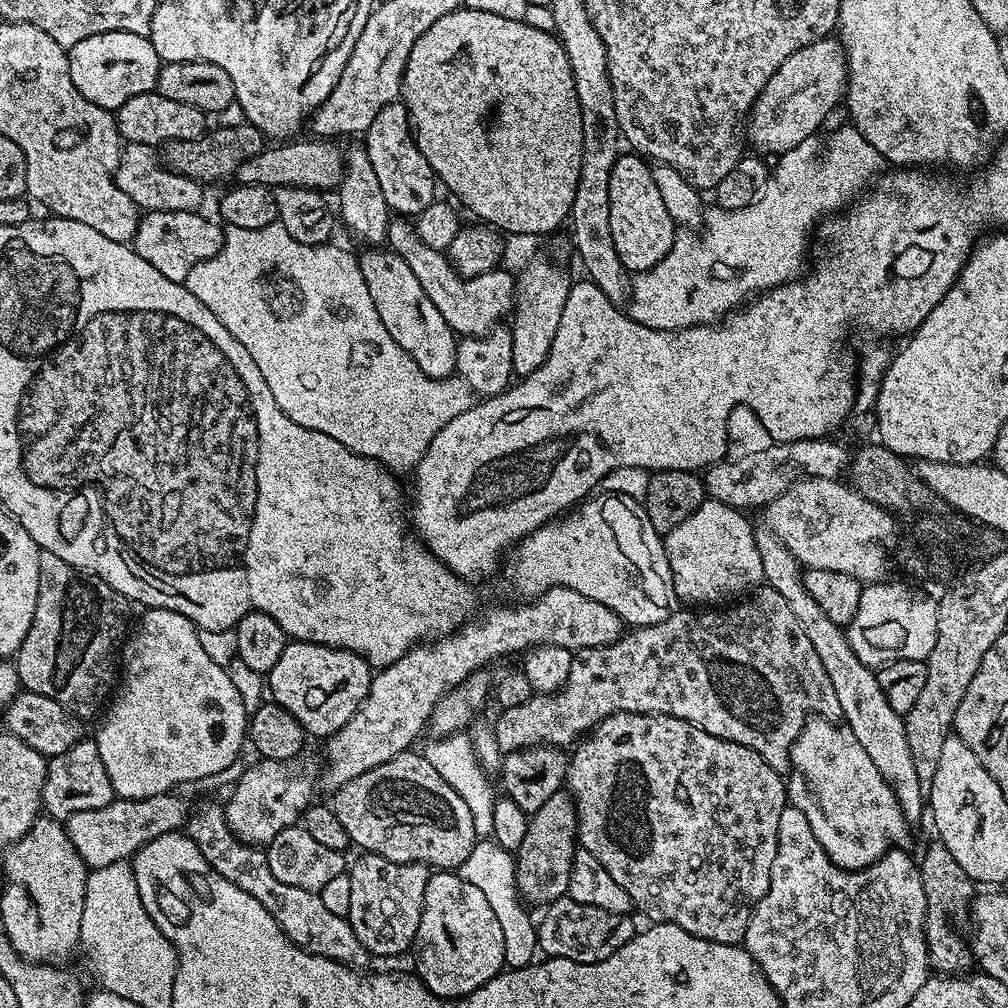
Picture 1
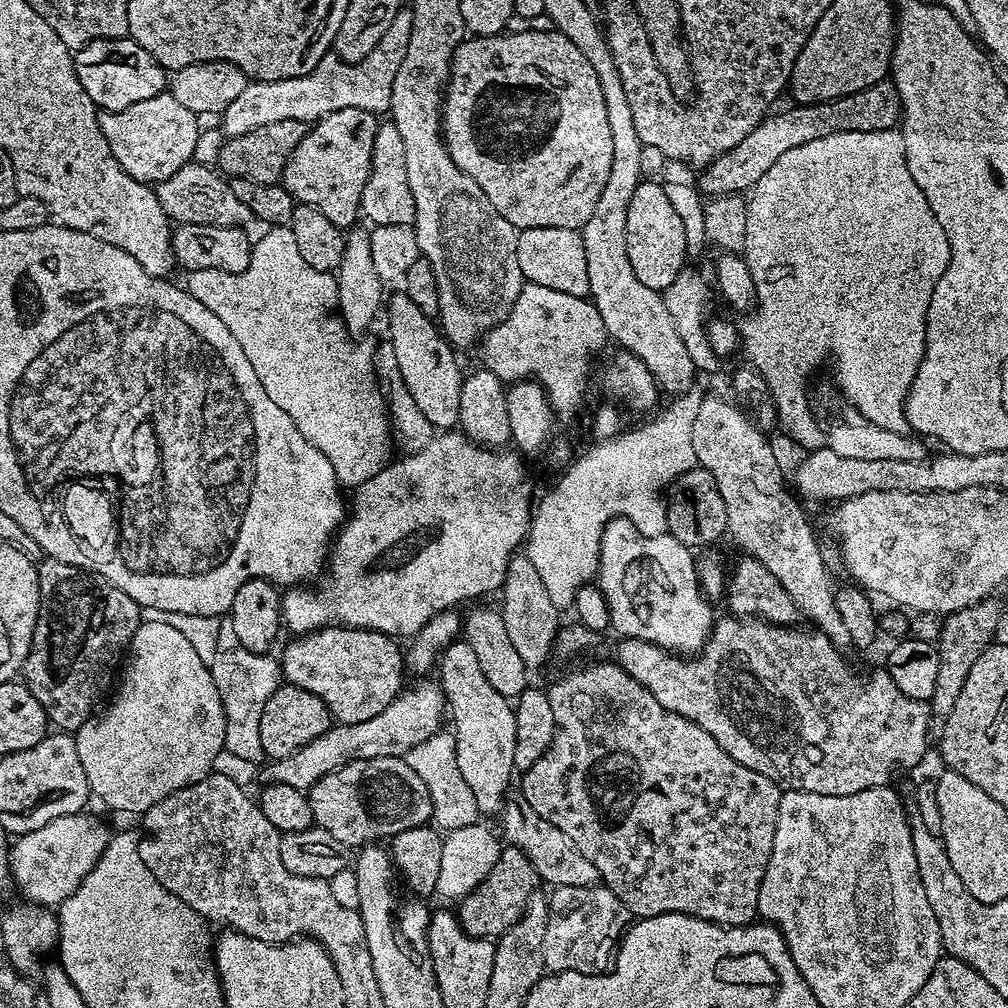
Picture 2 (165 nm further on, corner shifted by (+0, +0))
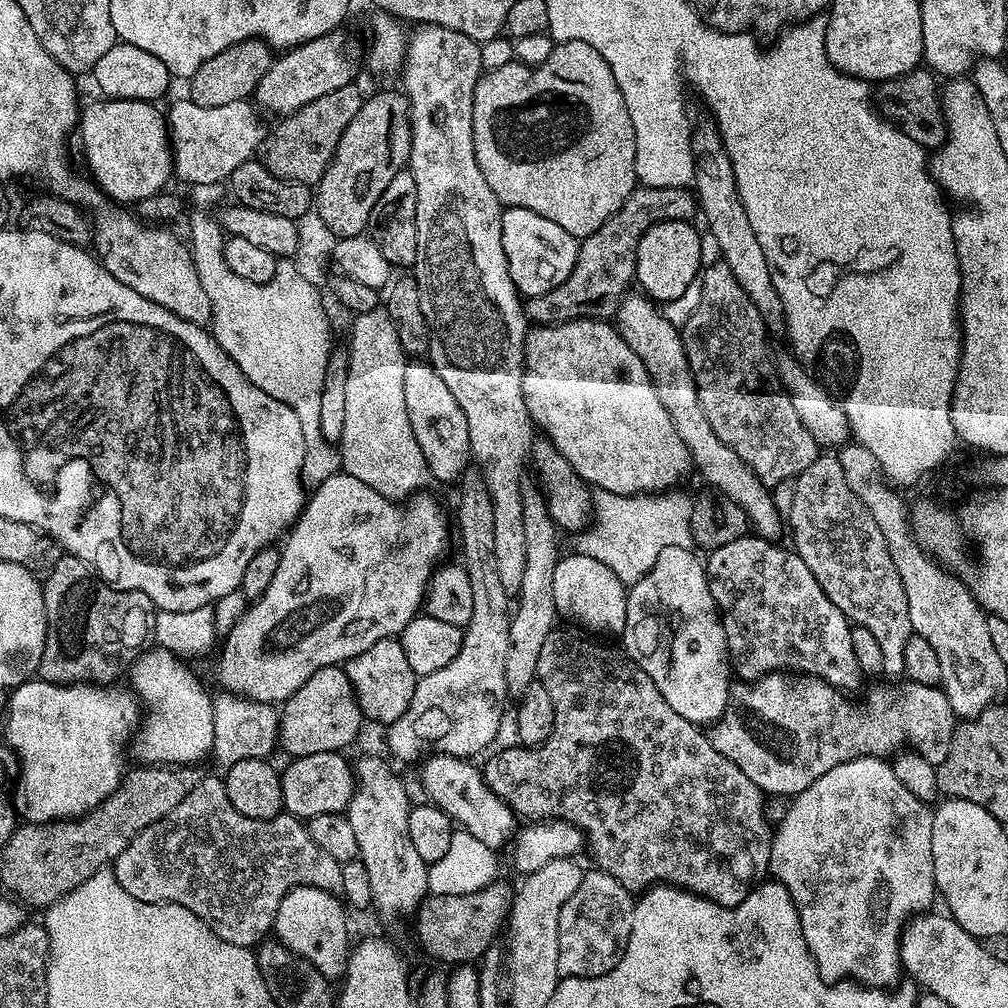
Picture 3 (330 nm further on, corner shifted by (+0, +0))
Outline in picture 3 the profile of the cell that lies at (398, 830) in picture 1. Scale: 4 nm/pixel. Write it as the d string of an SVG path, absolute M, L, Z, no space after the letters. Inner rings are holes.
M323 752L289 759L289 764L279 773L283 811L304 822L318 814L343 813L356 788L353 765L344 758L339 752Z

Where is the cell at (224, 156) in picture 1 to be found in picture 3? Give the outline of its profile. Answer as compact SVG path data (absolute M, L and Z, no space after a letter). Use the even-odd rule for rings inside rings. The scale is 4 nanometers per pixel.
M353 82L346 86L338 86L338 90L330 90L330 94L322 94L322 98L314 98L298 111L291 112L279 121L276 129L269 131L260 144L258 159L261 164L283 180L315 186L319 184L322 174L330 166L334 154L338 150L338 142L342 142L342 134L350 122L354 122L354 114L362 110L366 92Z

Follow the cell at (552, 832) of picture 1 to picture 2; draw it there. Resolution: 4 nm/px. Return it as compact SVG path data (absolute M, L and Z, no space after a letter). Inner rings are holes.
M501 847L498 862L494 862L490 874L486 874L484 881L459 901L458 919L460 925L471 936L501 937L504 932L518 923L531 896L538 892L541 884L540 876L536 873L530 858L522 848Z

